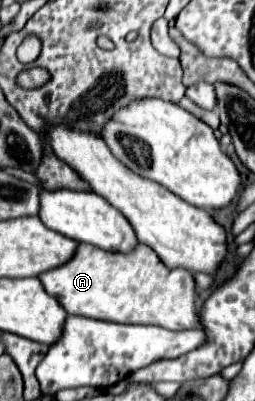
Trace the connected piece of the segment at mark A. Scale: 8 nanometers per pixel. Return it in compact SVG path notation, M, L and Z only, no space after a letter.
M82 243L64 267L42 273L40 281L44 283L44 289L60 301L68 315L112 323L158 325L164 329L200 327L194 275L184 269L168 269L148 245L138 245L132 253L112 253Z

